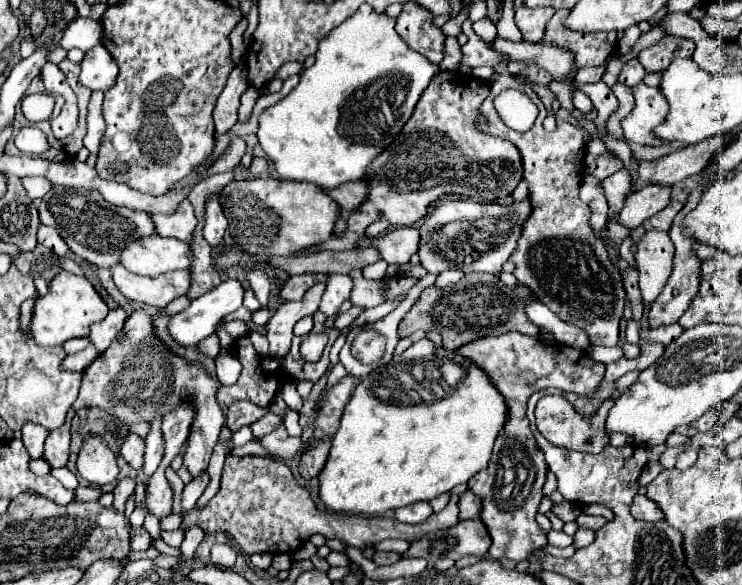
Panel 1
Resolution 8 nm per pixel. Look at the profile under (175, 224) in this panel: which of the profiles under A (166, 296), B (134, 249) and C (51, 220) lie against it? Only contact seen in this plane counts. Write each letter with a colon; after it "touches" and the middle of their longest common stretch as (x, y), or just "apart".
A: apart
B: touches (171, 237)
C: touches (152, 223)

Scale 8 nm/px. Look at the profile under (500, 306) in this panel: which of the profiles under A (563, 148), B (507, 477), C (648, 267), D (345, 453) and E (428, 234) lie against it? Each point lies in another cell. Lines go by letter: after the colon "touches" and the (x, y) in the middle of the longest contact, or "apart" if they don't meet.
A: touches (526, 287)
B: touches (497, 335)
C: apart
D: touches (449, 349)
E: touches (481, 272)

